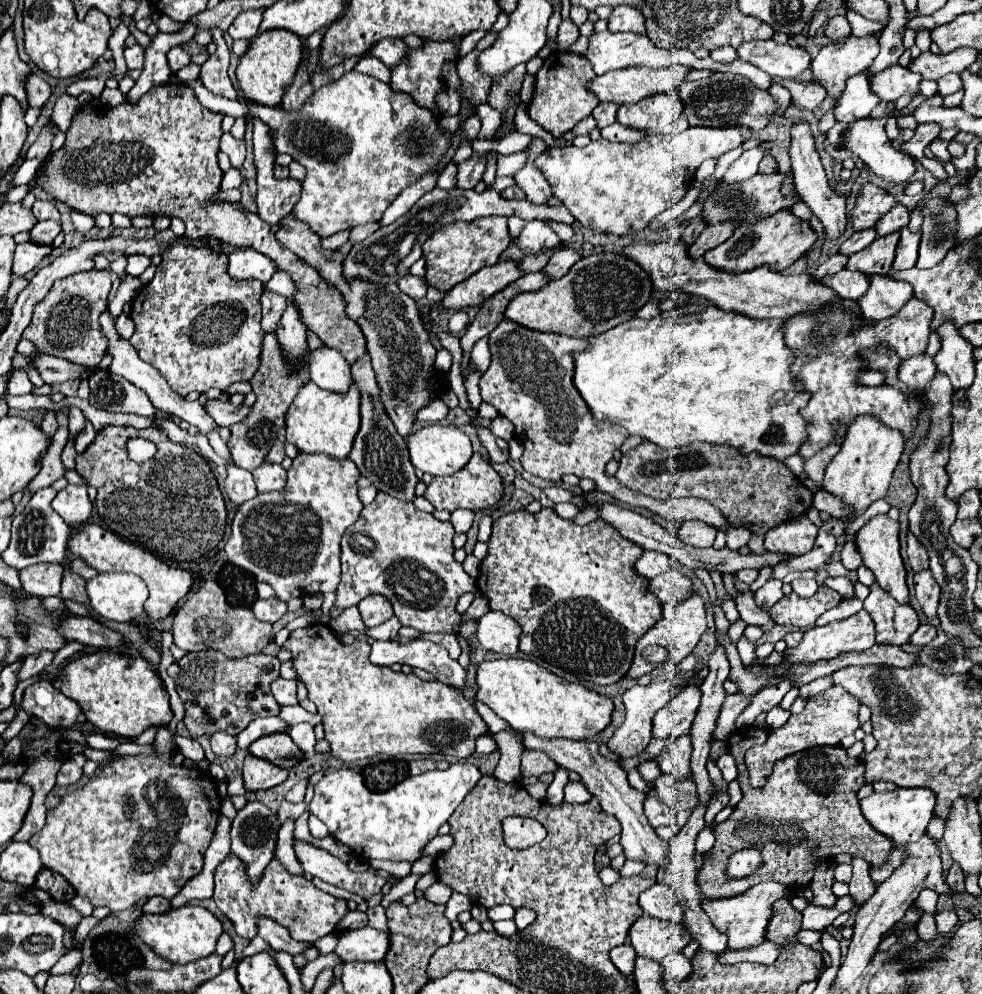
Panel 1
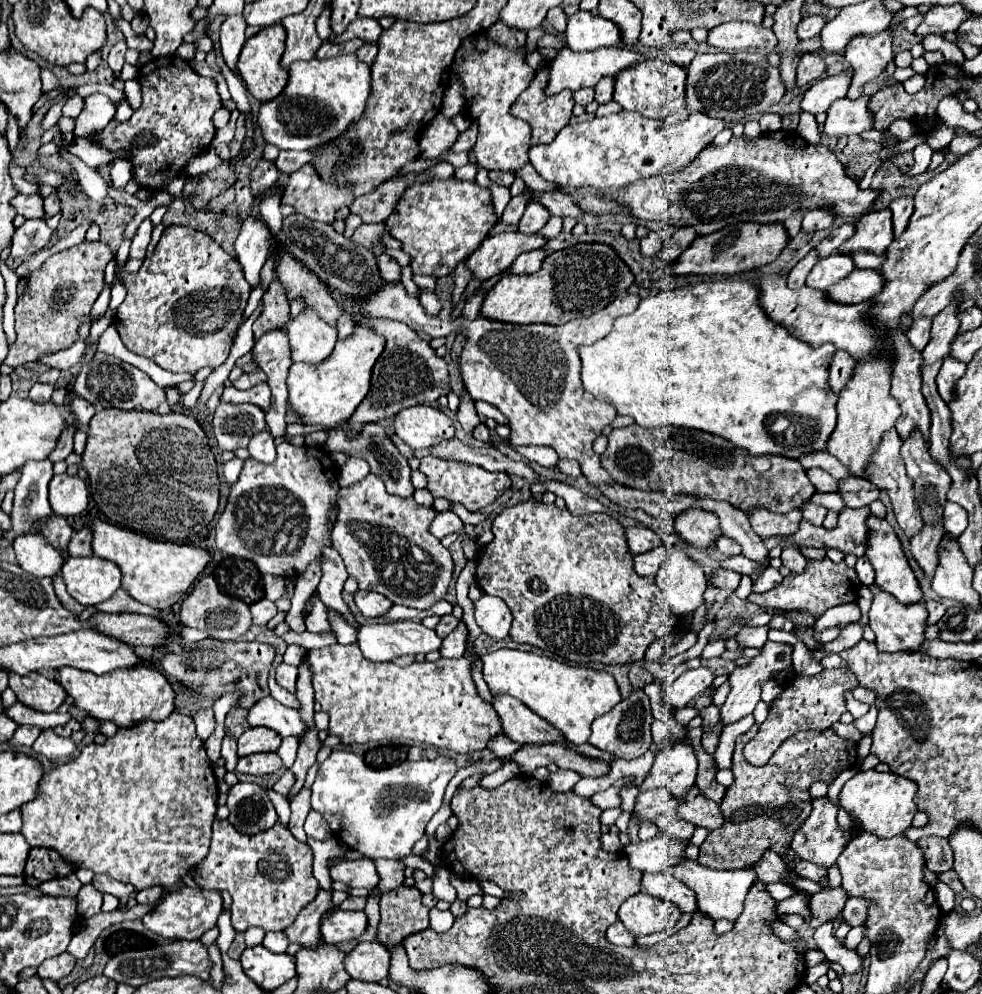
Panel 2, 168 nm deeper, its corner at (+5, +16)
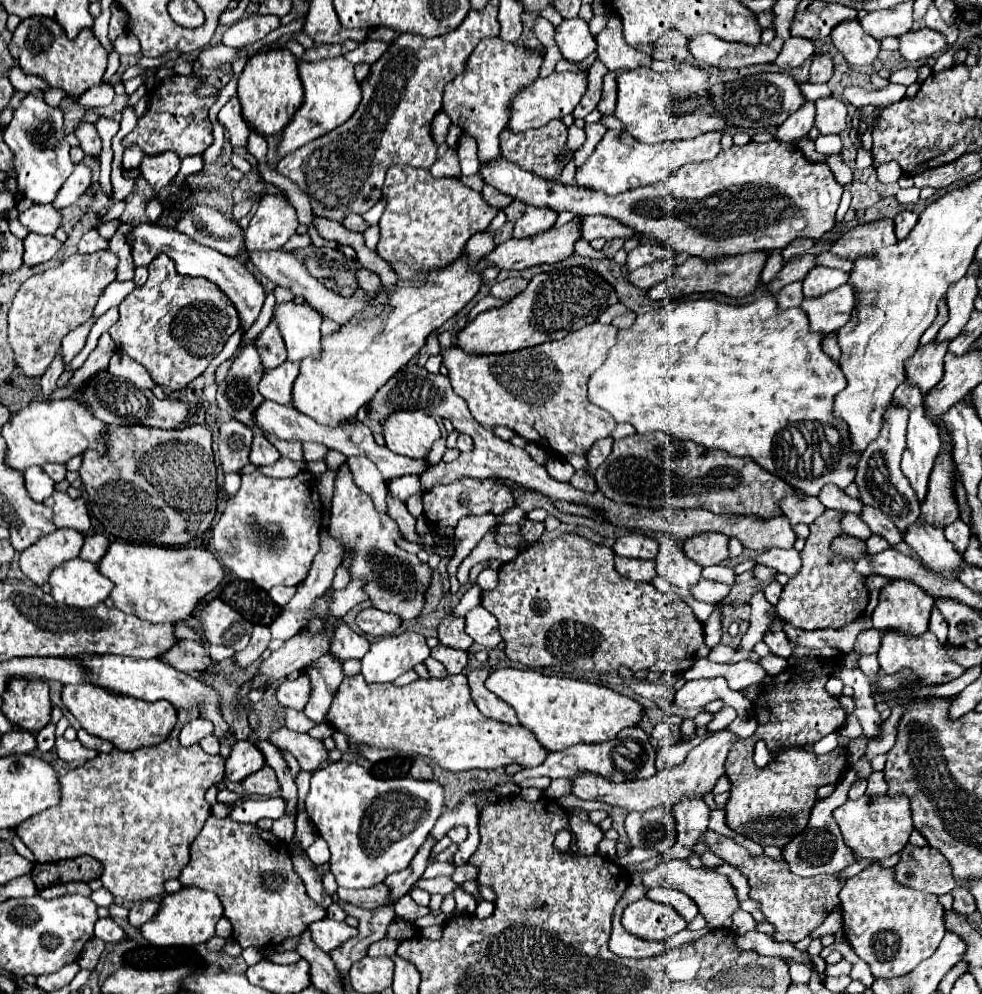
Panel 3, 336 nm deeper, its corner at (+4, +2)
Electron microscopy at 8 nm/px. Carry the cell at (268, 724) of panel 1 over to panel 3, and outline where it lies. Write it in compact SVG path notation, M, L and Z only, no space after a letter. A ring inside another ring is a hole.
M286 726L274 730L268 738L270 744L274 744L282 752L290 752L302 770L312 772L328 758L328 750L324 748L322 740L316 740L304 732L288 730Z

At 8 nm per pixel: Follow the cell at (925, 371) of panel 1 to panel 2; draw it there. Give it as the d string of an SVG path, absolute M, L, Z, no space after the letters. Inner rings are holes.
M921 318L921 320L913 320L913 324L905 336L919 352L923 352L923 348L929 342L929 330L931 330L931 318Z

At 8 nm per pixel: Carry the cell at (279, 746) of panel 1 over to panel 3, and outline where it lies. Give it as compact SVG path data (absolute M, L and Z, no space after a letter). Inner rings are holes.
M248 740L236 742L230 758L226 760L226 778L230 778L232 782L242 782L246 776L258 772L260 768L266 766L266 760L262 758L262 750L258 750L258 746L254 746Z

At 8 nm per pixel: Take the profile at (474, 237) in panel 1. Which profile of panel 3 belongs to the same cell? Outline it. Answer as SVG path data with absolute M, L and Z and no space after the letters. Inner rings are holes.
M390 166L386 174L386 182L382 186L382 194L388 202L382 218L380 218L380 242L376 252L392 264L396 274L402 280L410 280L418 272L430 272L434 268L446 268L454 264L454 260L464 250L470 236L486 230L490 222L496 218L498 208L490 206L480 192L464 186L458 178L432 178L428 170L412 168L412 166Z

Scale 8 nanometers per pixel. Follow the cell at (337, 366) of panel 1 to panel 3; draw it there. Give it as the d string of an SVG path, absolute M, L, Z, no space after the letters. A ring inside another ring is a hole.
M276 304L274 320L282 332L288 348L288 360L300 362L304 358L318 358L322 354L322 314L306 304Z

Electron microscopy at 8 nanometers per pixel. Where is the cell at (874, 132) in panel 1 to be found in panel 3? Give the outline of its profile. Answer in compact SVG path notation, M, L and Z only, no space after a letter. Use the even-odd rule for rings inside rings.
M838 98L816 100L816 128L820 134L840 134L848 130L846 106Z

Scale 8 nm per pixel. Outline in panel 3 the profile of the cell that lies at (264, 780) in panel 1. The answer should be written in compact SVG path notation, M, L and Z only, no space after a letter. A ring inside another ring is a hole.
M264 766L262 770L250 774L244 782L242 782L242 788L248 792L248 794L260 794L260 796L268 796L268 794L274 794L280 790L280 782L274 774L274 770L270 770L270 766Z

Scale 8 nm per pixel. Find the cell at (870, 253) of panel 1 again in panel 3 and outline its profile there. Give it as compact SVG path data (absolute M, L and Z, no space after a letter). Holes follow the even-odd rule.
M884 218L884 220L860 224L856 228L848 230L844 236L840 236L836 242L832 242L830 252L854 262L860 256L874 254L874 250L880 250L890 244L896 244L894 222L890 218Z

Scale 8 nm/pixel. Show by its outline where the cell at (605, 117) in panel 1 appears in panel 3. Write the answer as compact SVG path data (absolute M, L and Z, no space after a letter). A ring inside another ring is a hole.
M608 72L604 76L604 90L602 90L602 98L598 102L598 110L604 116L614 114L614 110L616 110L616 72Z

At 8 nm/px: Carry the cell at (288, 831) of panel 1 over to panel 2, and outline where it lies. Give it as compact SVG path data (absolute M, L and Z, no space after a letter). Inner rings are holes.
M286 771L283 776L281 776L281 778L274 784L273 790L278 794L287 797L294 782L295 776L290 771Z

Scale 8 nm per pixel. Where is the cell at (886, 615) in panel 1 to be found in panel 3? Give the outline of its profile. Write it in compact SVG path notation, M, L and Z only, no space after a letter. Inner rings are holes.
M884 630L882 644L878 650L878 662L886 674L896 674L900 668L910 668L912 676L906 682L920 682L920 684L944 684L962 676L962 672L966 670L956 662L948 660L942 644L930 630L920 634L918 638L910 638L910 634L902 634L900 630Z

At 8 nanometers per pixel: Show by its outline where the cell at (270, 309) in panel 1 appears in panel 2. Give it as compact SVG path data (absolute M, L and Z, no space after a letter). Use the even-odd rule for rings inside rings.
M279 280L271 282L269 290L263 296L263 304L265 304L263 312L253 324L255 340L259 340L263 334L271 330L285 328L289 322L289 300L287 300L285 286Z

